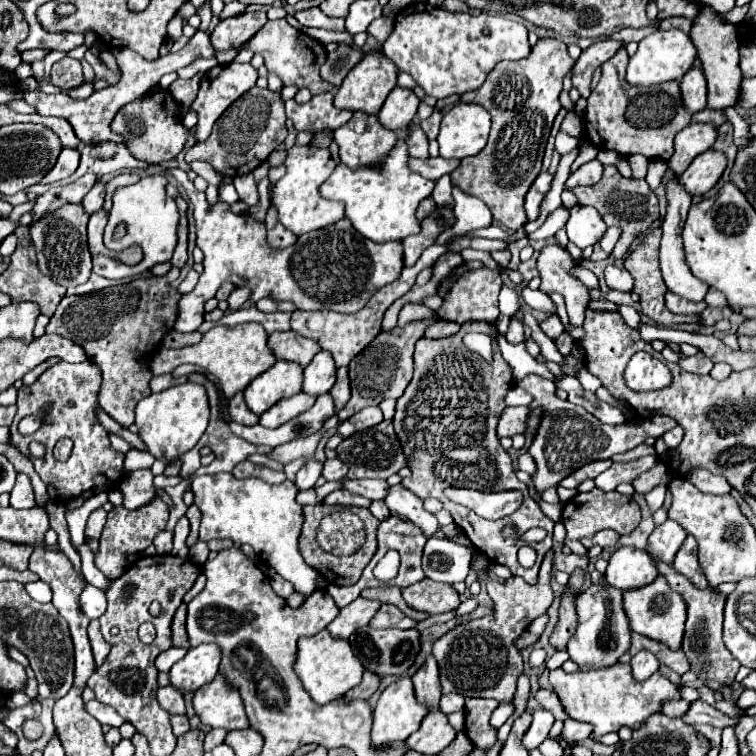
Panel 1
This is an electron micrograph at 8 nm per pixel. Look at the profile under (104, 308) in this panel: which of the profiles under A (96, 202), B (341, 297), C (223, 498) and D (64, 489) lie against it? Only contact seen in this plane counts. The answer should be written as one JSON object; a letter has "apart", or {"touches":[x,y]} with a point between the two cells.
{"A":"apart","B":{"touches":[176,312]},"C":"apart","D":{"touches":[100,379]}}

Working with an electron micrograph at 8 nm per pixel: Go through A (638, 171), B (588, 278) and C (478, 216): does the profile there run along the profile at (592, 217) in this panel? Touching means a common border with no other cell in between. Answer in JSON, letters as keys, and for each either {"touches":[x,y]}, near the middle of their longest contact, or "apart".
{"A":"apart","B":"apart","C":"apart"}

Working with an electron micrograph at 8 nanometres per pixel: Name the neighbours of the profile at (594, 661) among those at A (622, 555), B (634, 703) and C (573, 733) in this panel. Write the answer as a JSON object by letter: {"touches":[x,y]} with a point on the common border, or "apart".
{"A":{"touches":[613,586]},"B":{"touches":[598,668]},"C":"apart"}

